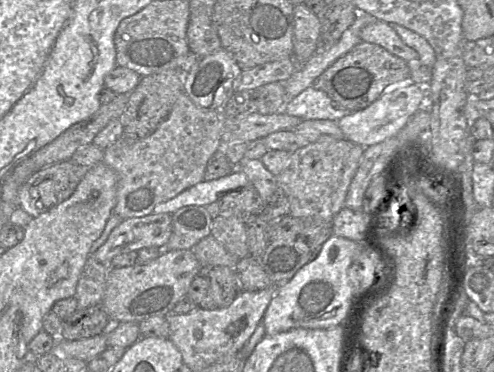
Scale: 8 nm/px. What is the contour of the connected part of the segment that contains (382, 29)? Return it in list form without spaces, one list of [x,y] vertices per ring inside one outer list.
[[[377,20],[365,26],[360,33],[363,42],[379,45],[391,54],[408,62],[418,58],[417,52],[407,46],[384,21]]]

